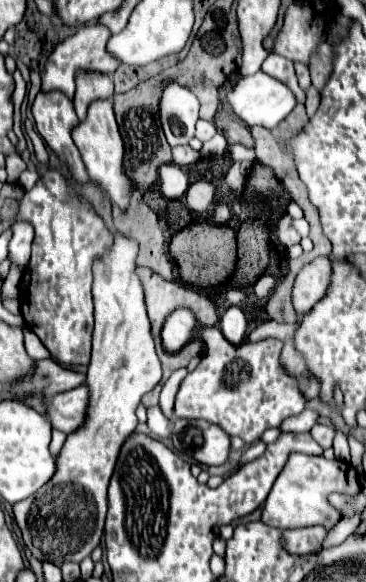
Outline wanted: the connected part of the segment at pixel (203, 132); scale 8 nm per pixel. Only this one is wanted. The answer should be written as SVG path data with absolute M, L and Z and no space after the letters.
M198 120L198 124L196 124L196 138L198 138L198 140L206 142L206 140L210 140L214 134L216 134L216 126L214 126L214 122Z

